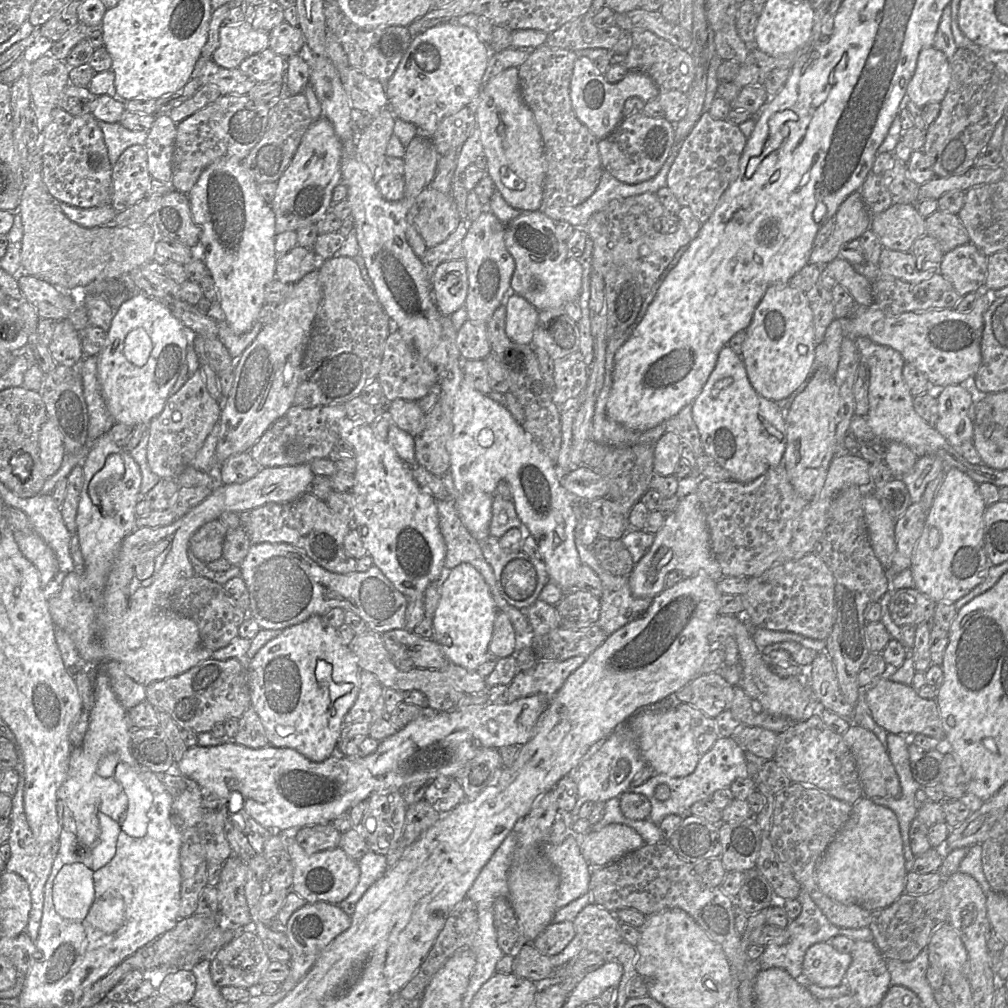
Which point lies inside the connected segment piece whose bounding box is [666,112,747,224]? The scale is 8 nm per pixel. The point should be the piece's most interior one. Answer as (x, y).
(707, 163)

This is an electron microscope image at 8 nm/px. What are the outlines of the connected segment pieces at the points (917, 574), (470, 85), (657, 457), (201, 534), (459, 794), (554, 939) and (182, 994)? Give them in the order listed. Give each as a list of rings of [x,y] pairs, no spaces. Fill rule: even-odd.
[[[946,467],[944,478],[928,510],[910,567],[915,588],[936,603],[955,603],[985,579],[991,566],[984,538],[986,507],[978,484],[958,468]],[[931,528],[938,528],[941,532],[941,542],[936,548],[928,543]]]
[[[453,21],[414,35],[394,74],[385,83],[389,108],[396,118],[415,124],[421,133],[431,136],[444,117],[475,104],[491,54],[475,30]]]
[[[673,431],[664,433],[654,444],[654,472],[663,476],[675,475],[681,453],[679,436]]]
[[[218,519],[201,526],[191,537],[189,548],[204,564],[223,557],[223,543],[228,529]]]
[[[438,777],[427,787],[424,799],[444,815],[461,803],[465,794],[455,777]]]
[[[573,922],[551,923],[531,943],[543,955],[552,957],[562,952],[575,937]]]
[[[190,969],[170,971],[160,983],[157,993],[173,1003],[189,1002],[196,988],[196,979]]]

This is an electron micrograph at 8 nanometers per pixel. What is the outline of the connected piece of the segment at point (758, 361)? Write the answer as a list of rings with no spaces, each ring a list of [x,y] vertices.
[[[789,284],[771,285],[745,332],[741,358],[751,386],[760,396],[778,402],[811,377],[817,343],[813,312],[805,292]]]

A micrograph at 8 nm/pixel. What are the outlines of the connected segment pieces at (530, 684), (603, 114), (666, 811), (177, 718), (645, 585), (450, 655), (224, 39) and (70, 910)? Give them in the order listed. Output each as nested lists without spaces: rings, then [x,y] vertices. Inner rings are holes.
[[[579,655],[564,661],[538,660],[529,670],[518,671],[508,685],[507,702],[535,694],[540,694],[551,702],[566,679],[585,662],[587,657]]]
[[[586,56],[577,58],[570,84],[570,98],[576,117],[589,131],[601,140],[609,136],[623,120],[625,101],[633,96],[640,97],[644,102],[658,97],[659,88],[646,74],[638,71],[628,71],[626,76],[617,83],[606,80],[594,65],[594,61]]]
[[[719,737],[710,750],[700,757],[695,770],[690,775],[674,778],[665,774],[654,774],[642,785],[632,786],[628,791],[642,794],[648,798],[651,803],[651,812],[648,819],[659,825],[667,815],[675,814],[684,817],[689,814],[689,809],[694,803],[711,799],[715,791],[729,788],[736,779],[748,777],[746,751],[734,737]],[[661,784],[670,788],[670,797],[665,801],[657,800],[654,795],[656,787]]]
[[[209,658],[188,671],[146,686],[146,701],[169,714],[181,729],[209,732],[217,723],[238,718],[251,706],[248,671],[239,660]]]
[[[696,492],[680,499],[675,511],[666,517],[663,526],[655,534],[654,542],[648,552],[634,565],[633,570],[628,575],[633,595],[653,600],[665,589],[665,579],[668,573],[673,570],[680,571],[684,578],[706,575],[718,582],[724,577],[721,567],[711,550],[708,526]]]
[[[461,563],[442,576],[441,596],[436,607],[432,624],[432,639],[441,647],[449,662],[470,671],[476,671],[484,662],[494,631],[498,609],[489,586],[481,573],[469,563]]]
[[[248,21],[222,25],[213,61],[227,69],[238,68],[247,57],[269,48],[269,33],[253,29]]]
[[[83,863],[64,865],[57,873],[52,898],[56,911],[65,919],[83,921],[95,901],[94,871]]]

